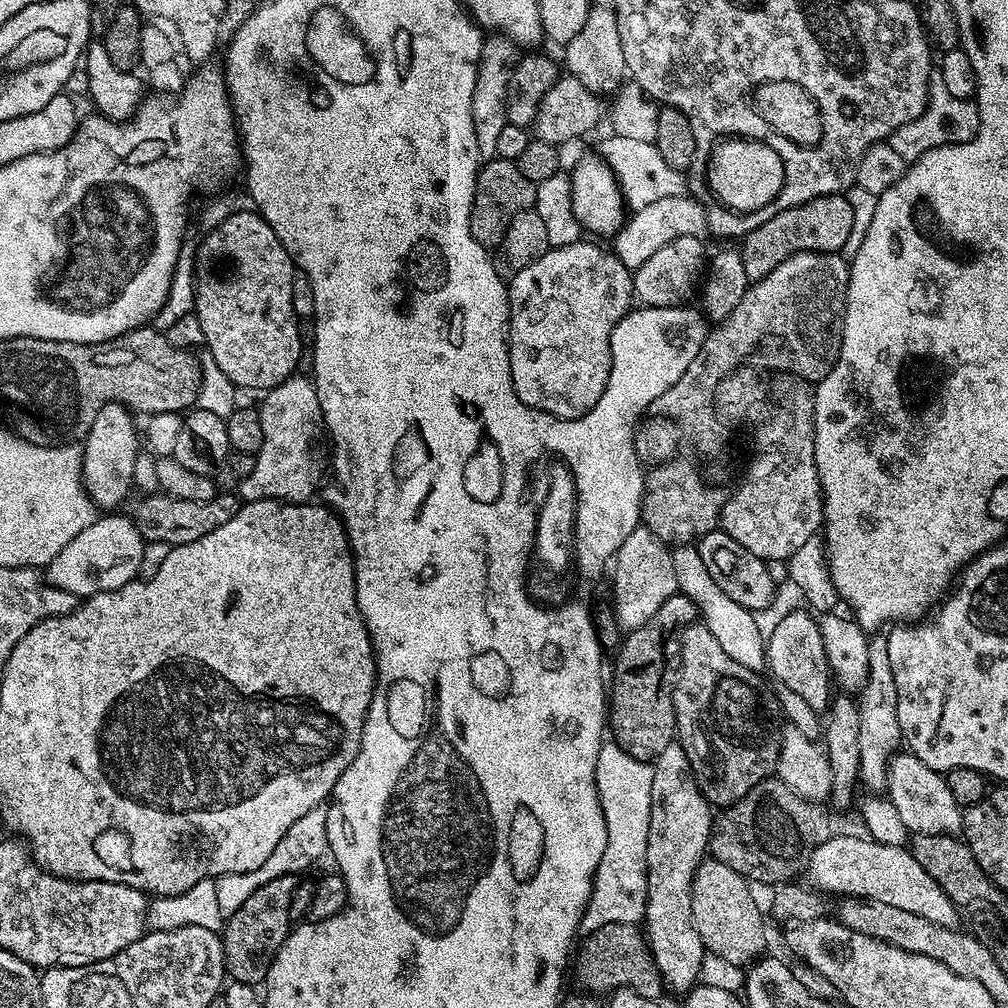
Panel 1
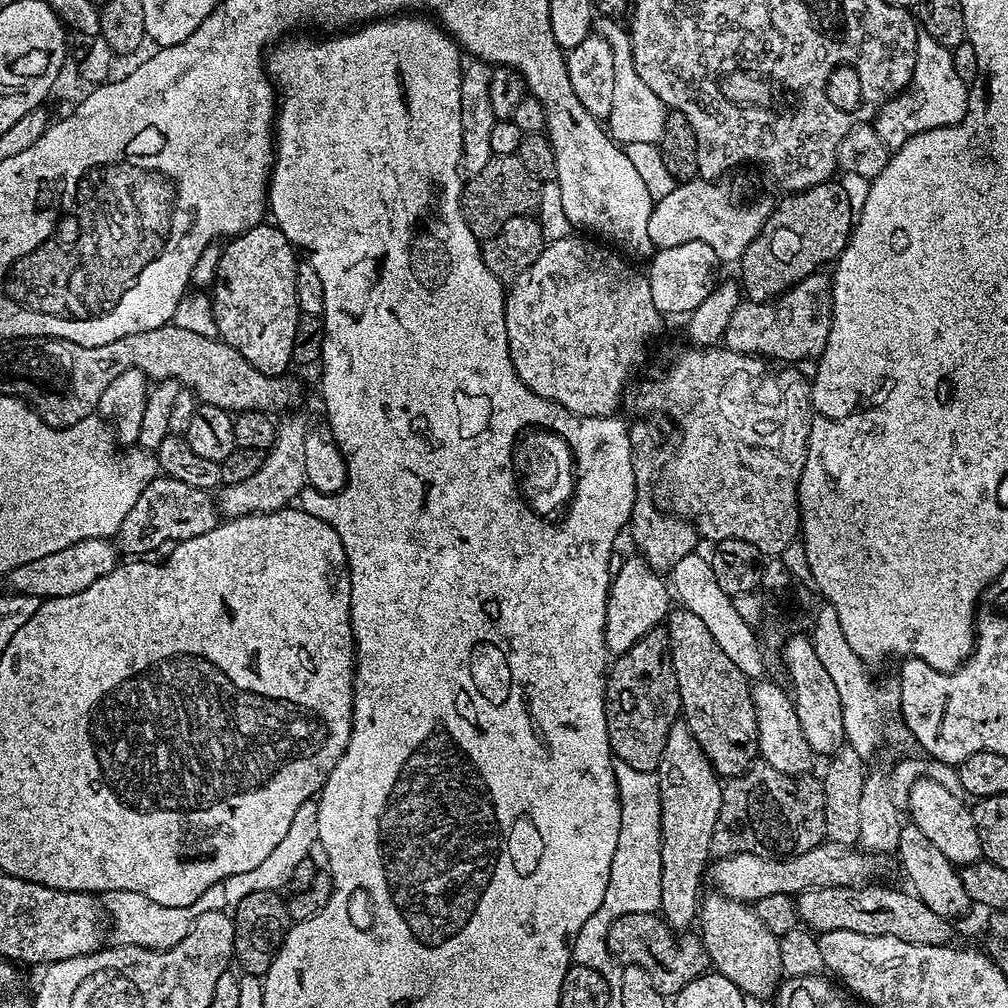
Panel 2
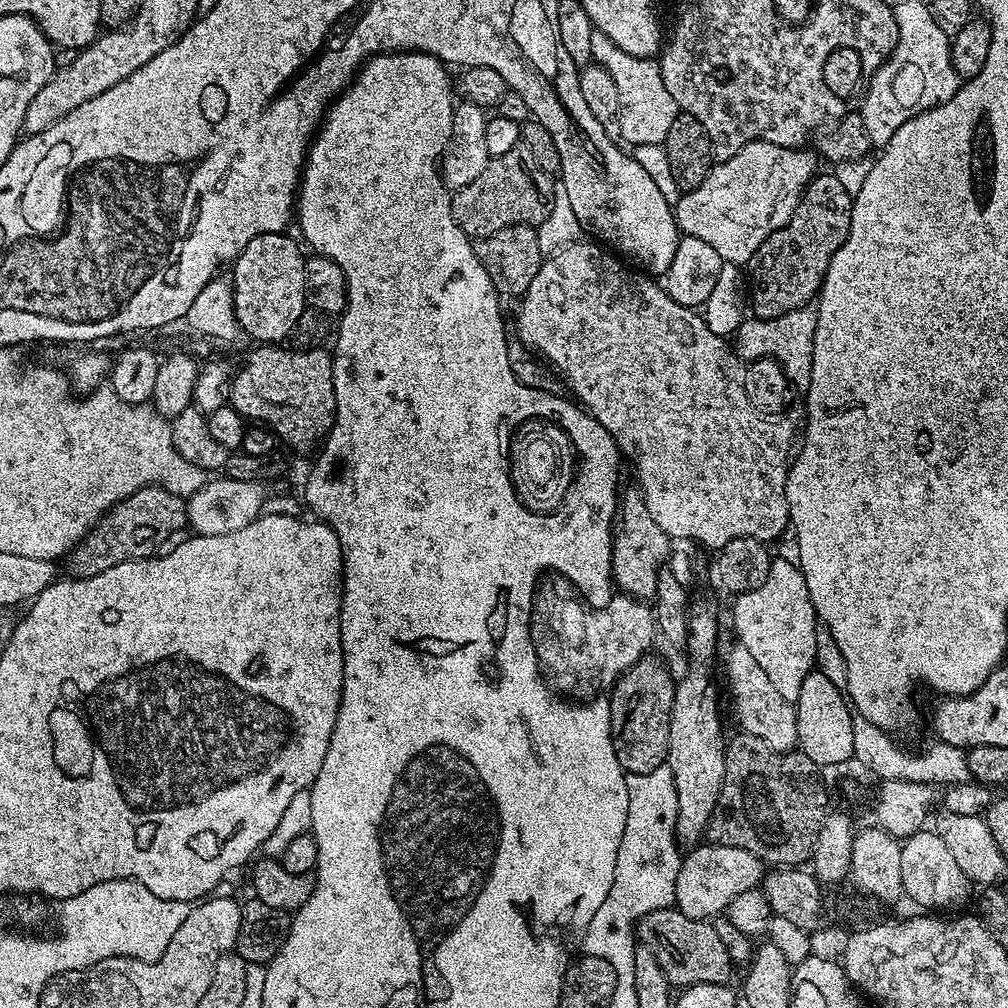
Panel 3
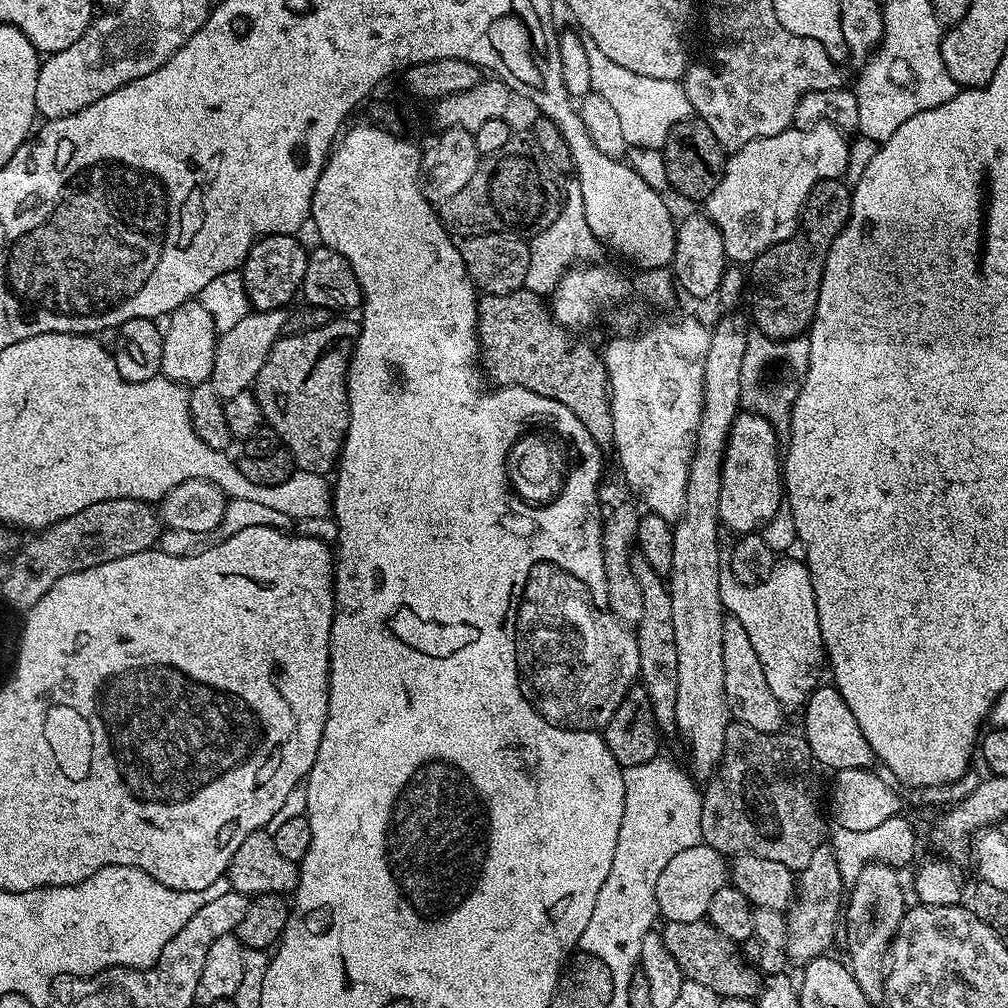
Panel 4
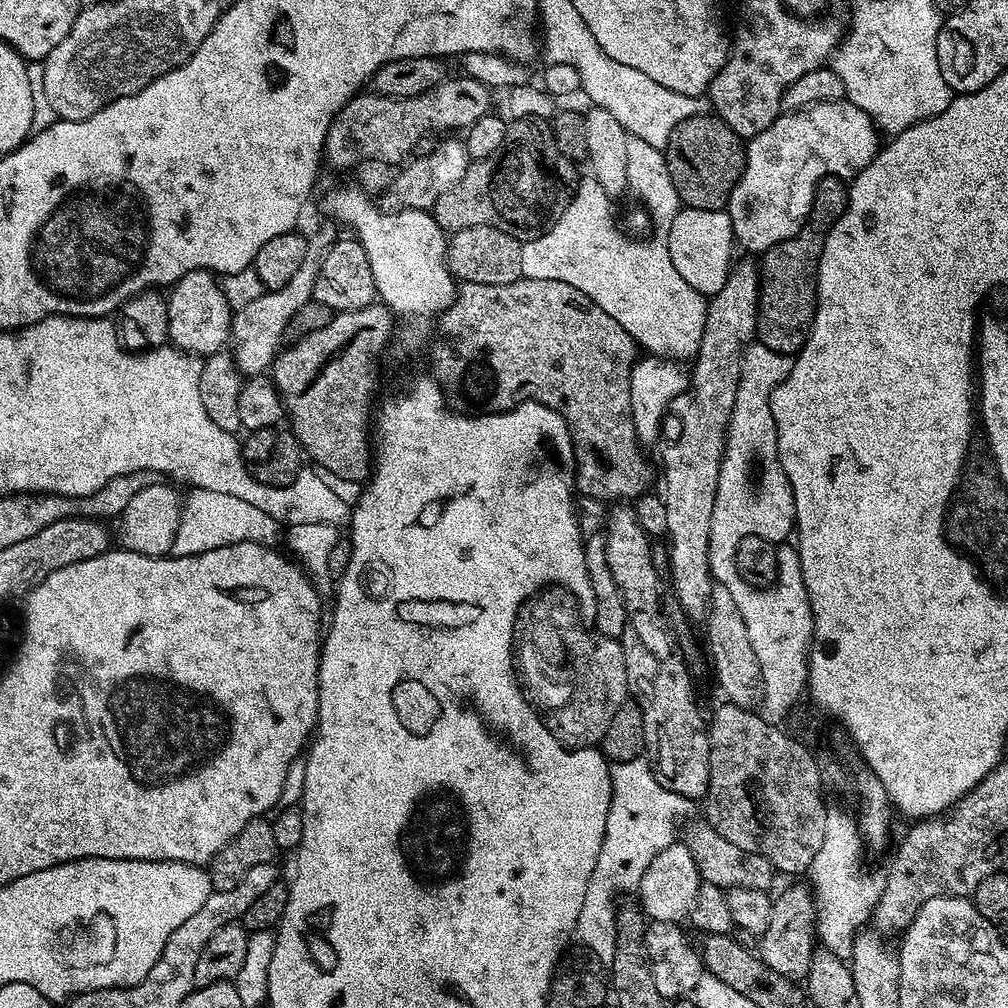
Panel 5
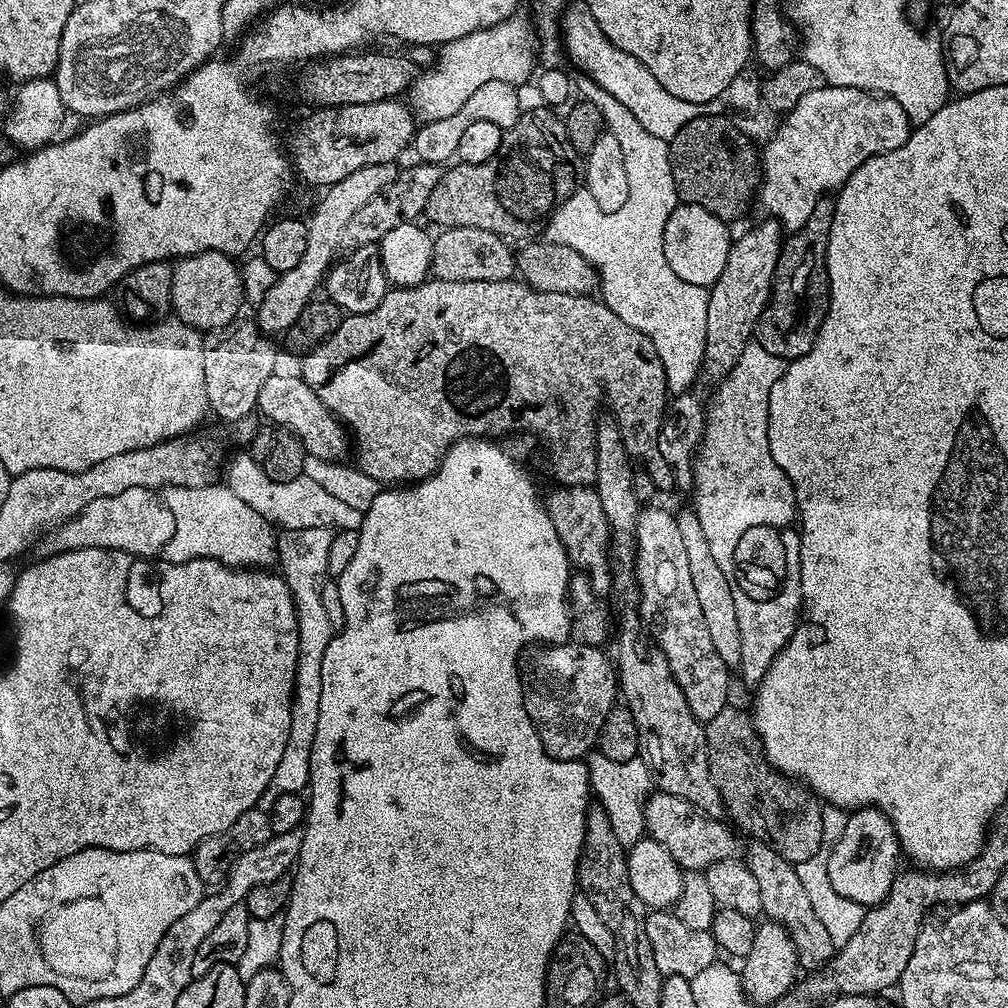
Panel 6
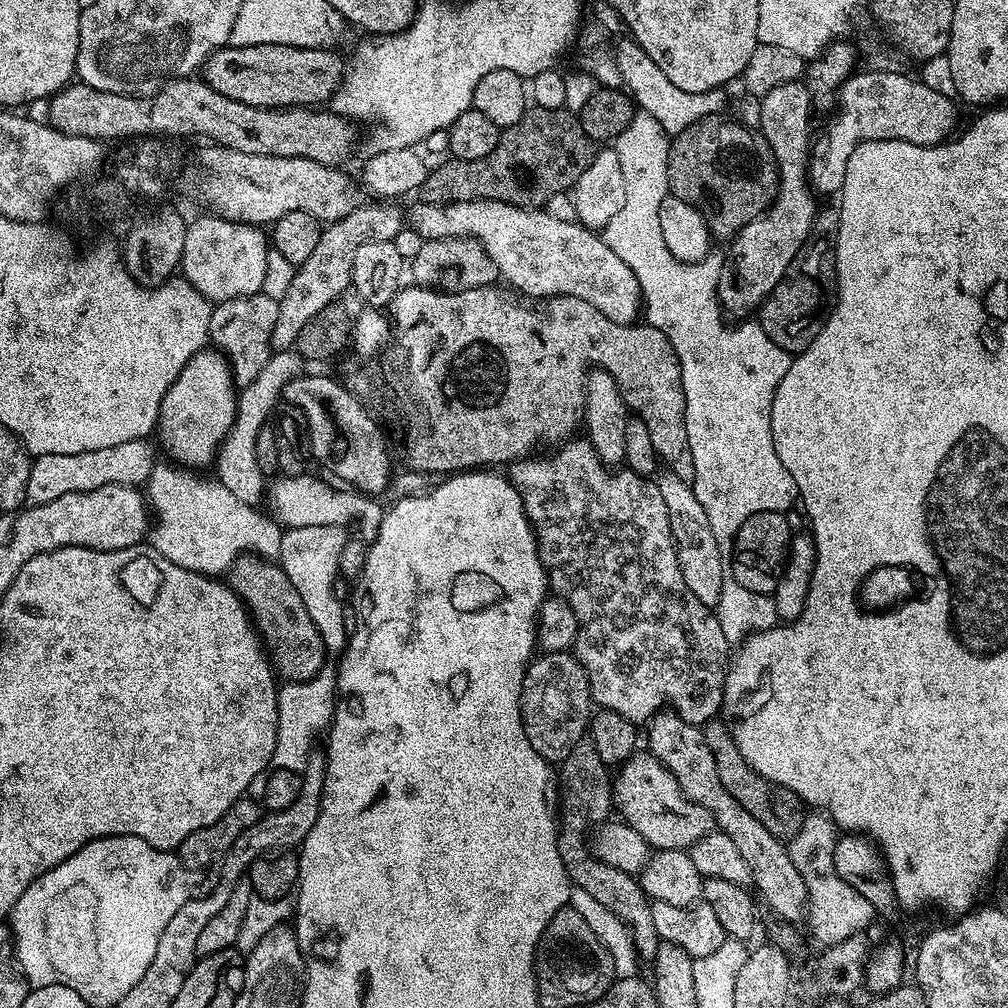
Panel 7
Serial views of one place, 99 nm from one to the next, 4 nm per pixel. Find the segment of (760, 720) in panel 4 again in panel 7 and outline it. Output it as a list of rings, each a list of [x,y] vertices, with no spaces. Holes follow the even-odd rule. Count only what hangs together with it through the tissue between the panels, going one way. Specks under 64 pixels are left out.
[[[661,471],[655,483],[662,494],[662,502],[666,502],[666,514],[670,518],[670,530],[672,540],[676,544],[682,578],[686,578],[686,586],[690,594],[698,598],[698,602],[702,602],[707,608],[715,609],[722,594],[726,558],[718,550],[718,542],[714,539],[714,533],[710,531],[706,510],[702,510],[702,502],[698,502],[692,485],[682,482],[682,478],[678,478],[673,472]]]

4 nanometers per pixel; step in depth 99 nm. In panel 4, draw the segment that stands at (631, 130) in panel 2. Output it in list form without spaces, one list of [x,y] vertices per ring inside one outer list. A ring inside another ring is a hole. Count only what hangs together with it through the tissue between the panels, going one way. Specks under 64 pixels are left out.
[[[585,39],[584,44],[590,60],[591,91],[606,98],[610,106],[614,106],[628,145],[663,149],[672,127],[679,120],[689,119],[693,115],[692,103],[683,83],[680,80],[634,74],[634,70],[626,70],[626,66],[618,66],[618,62],[606,58],[606,54],[598,50],[598,42]]]

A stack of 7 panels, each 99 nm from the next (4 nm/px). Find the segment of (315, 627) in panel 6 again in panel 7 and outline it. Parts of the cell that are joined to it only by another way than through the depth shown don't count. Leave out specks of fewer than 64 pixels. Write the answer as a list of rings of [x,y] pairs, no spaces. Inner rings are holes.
[[[298,526],[284,528],[281,534],[281,554],[278,559],[281,570],[290,578],[290,586],[298,590],[306,614],[314,622],[318,634],[324,643],[324,654],[329,661],[339,661],[348,644],[350,620],[344,617],[346,604],[340,601],[336,593],[336,579],[340,576],[340,559],[344,556],[344,547],[348,544],[347,531],[338,526]],[[325,662],[320,673],[306,682],[284,682],[279,685],[276,697],[278,698],[278,734],[274,742],[272,764],[282,770],[303,773],[306,762],[317,747],[316,739],[321,739],[322,733],[331,725],[332,716],[336,713],[336,664]]]

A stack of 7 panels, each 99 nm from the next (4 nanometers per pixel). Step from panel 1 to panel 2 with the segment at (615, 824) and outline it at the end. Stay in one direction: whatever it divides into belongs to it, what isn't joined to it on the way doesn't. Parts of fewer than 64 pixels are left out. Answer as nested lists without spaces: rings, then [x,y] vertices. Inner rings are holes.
[[[613,759],[612,769],[620,799],[614,860],[610,862],[610,882],[602,906],[582,922],[582,930],[570,941],[570,956],[582,966],[598,969],[608,980],[609,988],[622,986],[622,968],[608,945],[610,926],[622,914],[656,912],[662,898],[662,854],[660,853],[660,778],[656,772],[634,770],[626,762]]]

